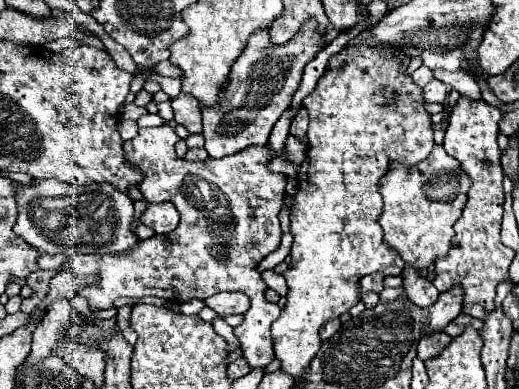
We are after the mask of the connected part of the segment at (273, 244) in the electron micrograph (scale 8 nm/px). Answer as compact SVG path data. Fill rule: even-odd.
M169 125L161 127L140 128L135 139L124 143L124 152L129 165L137 167L143 173L143 181L139 183L139 191L149 203L171 201L181 215L181 223L175 231L165 235L165 239L145 239L141 247L127 255L125 259L113 259L113 255L83 255L73 253L65 263L63 269L73 271L75 275L97 275L95 285L87 285L79 291L79 297L85 297L91 311L111 309L115 299L119 297L163 297L173 303L189 301L189 299L205 299L219 292L243 291L251 299L251 307L245 315L245 321L235 327L235 335L241 341L243 357L251 369L261 369L273 361L273 341L269 327L281 315L281 307L277 303L269 303L263 297L261 273L257 265L281 245L281 227L279 227L279 211L285 195L285 175L271 173L265 163L271 159L267 147L249 147L237 151L235 155L227 155L221 159L207 159L201 163L179 159L175 153L175 143L179 141L177 133Z

